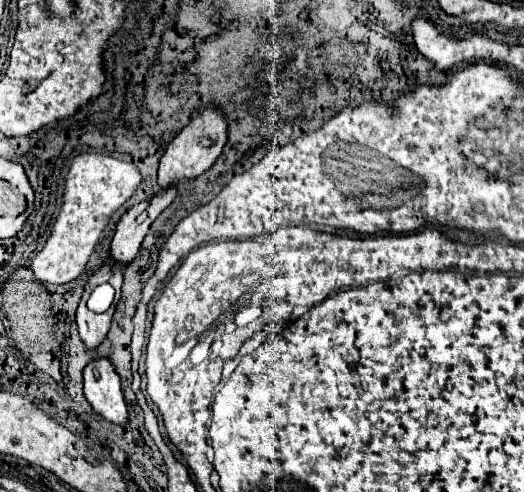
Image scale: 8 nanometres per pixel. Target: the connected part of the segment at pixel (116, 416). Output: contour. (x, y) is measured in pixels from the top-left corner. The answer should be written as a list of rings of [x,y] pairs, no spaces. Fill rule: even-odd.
[[[94,359],[84,369],[84,395],[92,409],[110,423],[126,425],[128,409],[116,375],[108,359]]]

